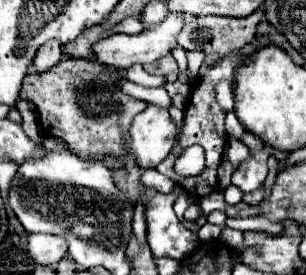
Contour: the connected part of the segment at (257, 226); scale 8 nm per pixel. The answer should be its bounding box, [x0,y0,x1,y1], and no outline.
[226,215,283,235]

